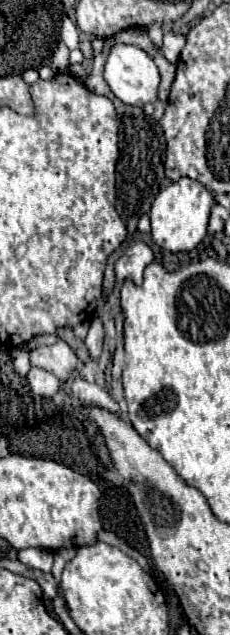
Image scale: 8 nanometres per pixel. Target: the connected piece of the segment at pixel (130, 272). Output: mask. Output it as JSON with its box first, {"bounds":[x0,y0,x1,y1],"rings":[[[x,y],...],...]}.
{"bounds":[115,241,153,283],"rings":[[[137,241],[125,249],[125,253],[115,263],[117,279],[133,279],[133,283],[143,283],[143,269],[153,261],[153,251],[145,241]]]}

